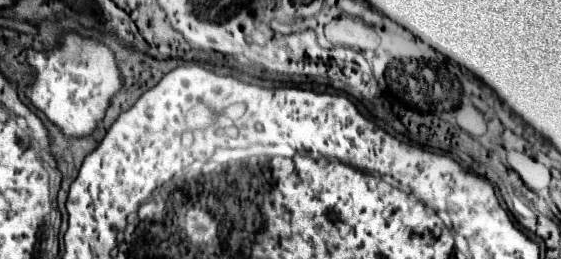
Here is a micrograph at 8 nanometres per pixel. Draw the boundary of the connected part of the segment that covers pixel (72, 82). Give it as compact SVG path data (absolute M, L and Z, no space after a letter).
M77 33L65 35L59 49L49 53L27 51L29 65L37 71L35 83L27 89L27 97L39 107L65 135L89 135L103 119L111 97L121 89L121 73L117 69L113 51L95 39L83 39Z

